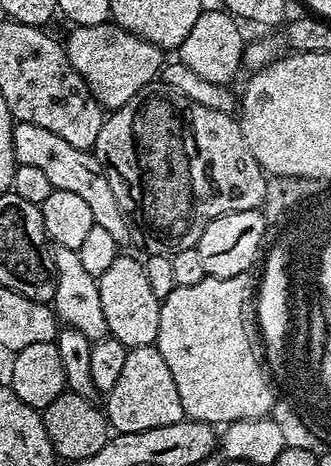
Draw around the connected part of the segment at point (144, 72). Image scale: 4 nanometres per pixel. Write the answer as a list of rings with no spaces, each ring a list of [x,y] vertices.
[[[77,25],[69,30],[68,41],[63,42],[66,55],[74,71],[82,75],[86,87],[105,110],[111,111],[130,103],[142,87],[153,84],[161,76],[161,68],[166,61],[165,50],[126,31],[121,25]]]

